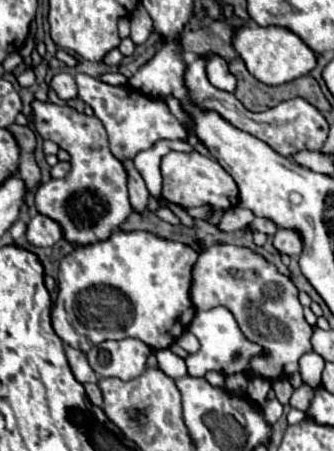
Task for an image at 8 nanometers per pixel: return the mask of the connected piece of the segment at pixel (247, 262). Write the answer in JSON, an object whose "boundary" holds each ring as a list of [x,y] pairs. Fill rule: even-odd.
{"boundary":[[[214,243],[204,249],[192,269],[192,303],[198,310],[209,310],[217,306],[230,309],[236,317],[242,333],[250,341],[260,341],[268,349],[268,357],[256,357],[256,373],[262,377],[290,377],[298,371],[298,359],[312,351],[308,333],[312,327],[302,315],[302,305],[298,301],[298,289],[290,277],[278,273],[278,269],[268,263],[260,253],[248,247]]]}

